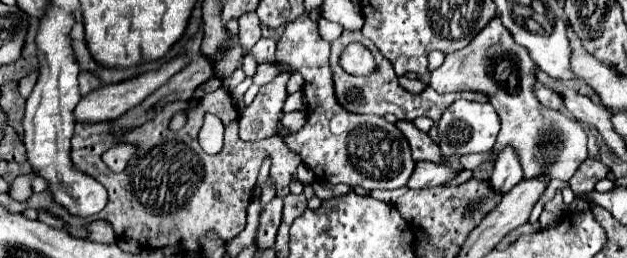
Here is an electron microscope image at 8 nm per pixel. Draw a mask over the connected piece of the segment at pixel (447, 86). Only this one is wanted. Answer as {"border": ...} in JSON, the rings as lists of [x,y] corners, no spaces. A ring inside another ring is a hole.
{"border":[[[493,17],[475,39],[455,53],[445,57],[445,63],[431,71],[429,85],[437,93],[453,93],[453,91],[477,91],[491,99],[491,105],[499,113],[501,131],[493,149],[493,157],[497,157],[499,149],[505,145],[513,145],[521,157],[525,177],[535,177],[537,173],[547,173],[551,179],[569,181],[575,169],[589,157],[587,149],[587,133],[579,125],[579,121],[565,117],[561,111],[547,109],[539,103],[535,95],[537,85],[537,65],[527,53],[525,47],[517,45],[511,31],[501,23],[501,17]],[[499,65],[499,83],[495,79]]]}

